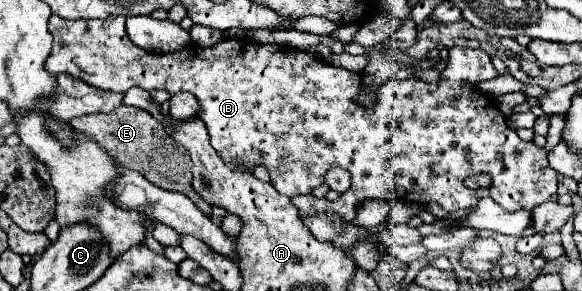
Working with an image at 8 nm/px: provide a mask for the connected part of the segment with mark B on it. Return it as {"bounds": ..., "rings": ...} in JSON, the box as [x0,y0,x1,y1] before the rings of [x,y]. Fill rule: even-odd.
{"bounds":[45,16,557,220],"rings":[[[51,16],[49,32],[53,34],[53,48],[45,62],[47,72],[65,72],[95,88],[111,92],[127,92],[133,86],[141,86],[143,90],[161,88],[169,94],[191,92],[201,104],[199,116],[207,124],[211,146],[221,154],[221,158],[237,166],[265,164],[275,188],[291,198],[311,194],[313,188],[323,184],[323,174],[335,166],[349,170],[351,188],[343,192],[339,200],[321,206],[321,210],[337,212],[345,220],[355,220],[359,204],[369,198],[413,202],[419,206],[437,202],[443,210],[455,212],[475,206],[481,196],[489,196],[499,206],[513,212],[521,208],[533,210],[557,192],[557,172],[549,166],[545,148],[521,140],[517,132],[509,128],[507,118],[491,98],[465,86],[465,82],[477,84],[499,76],[489,54],[483,50],[461,46],[450,48],[447,68],[439,84],[427,84],[417,78],[391,78],[379,86],[375,104],[363,106],[357,100],[363,92],[361,74],[333,66],[317,54],[291,46],[259,44],[249,38],[227,38],[209,48],[193,44],[169,54],[151,54],[129,40],[125,32],[125,16],[107,20],[61,20],[61,16]],[[477,174],[487,174],[491,184],[477,190],[465,188],[463,180]]]}

